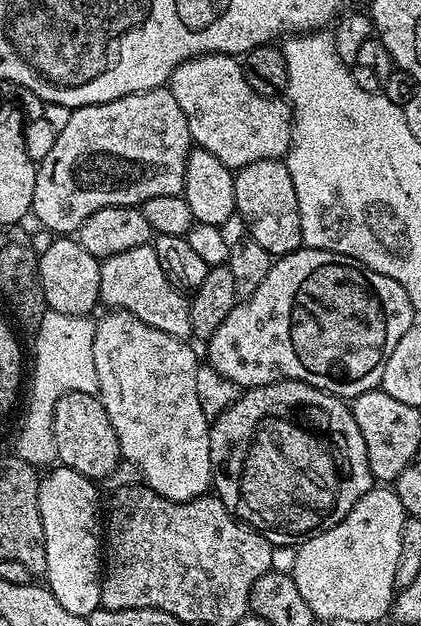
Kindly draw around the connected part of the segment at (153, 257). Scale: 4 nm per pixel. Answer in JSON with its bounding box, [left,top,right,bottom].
[99,244,192,342]

